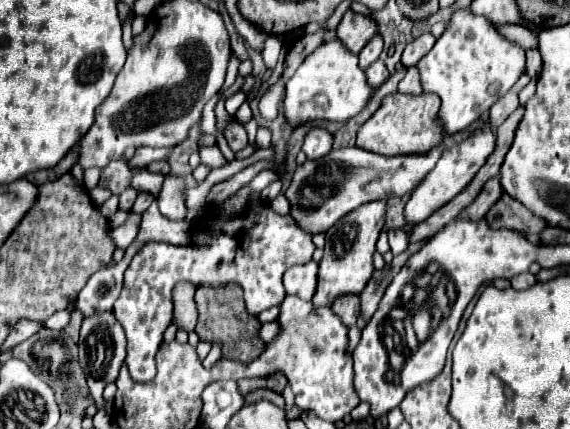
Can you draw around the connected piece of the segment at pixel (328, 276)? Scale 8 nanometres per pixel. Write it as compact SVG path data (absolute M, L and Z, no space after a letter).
M370 201L354 209L350 215L346 215L336 227L332 227L326 233L326 247L318 273L318 289L312 299L314 307L330 305L340 295L350 295L350 293L358 295L366 287L374 271L372 255L376 251L378 235L384 227L384 217L386 217L386 201Z

